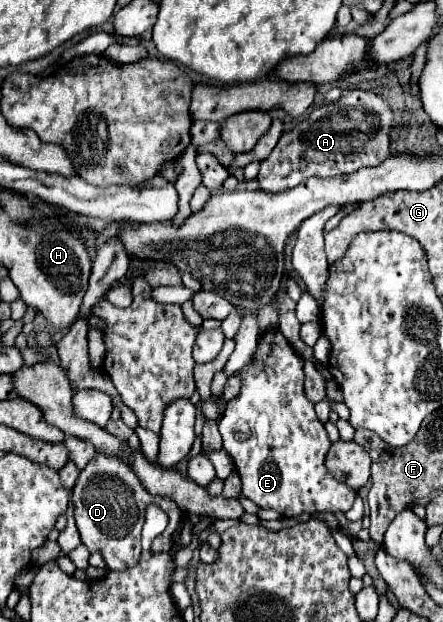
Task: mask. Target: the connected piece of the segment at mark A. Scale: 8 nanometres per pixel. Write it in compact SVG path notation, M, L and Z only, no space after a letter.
M352 90L338 102L314 108L308 120L302 120L280 136L272 154L260 164L260 190L278 194L296 188L310 176L342 176L364 166L382 164L388 158L388 146L392 142L392 118L394 114L388 102L364 90Z

